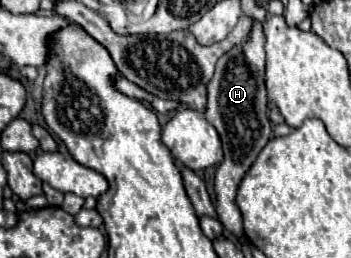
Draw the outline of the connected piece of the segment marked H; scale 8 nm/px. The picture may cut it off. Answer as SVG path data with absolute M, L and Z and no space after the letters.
M254 22L250 42L234 46L228 54L224 54L216 64L216 74L210 80L208 88L208 104L206 118L218 130L224 160L216 170L214 190L218 196L218 218L230 230L230 226L242 226L242 216L236 206L236 192L244 178L244 174L254 164L254 158L260 154L262 146L272 138L272 124L266 116L266 86L264 86L264 34L262 26Z

